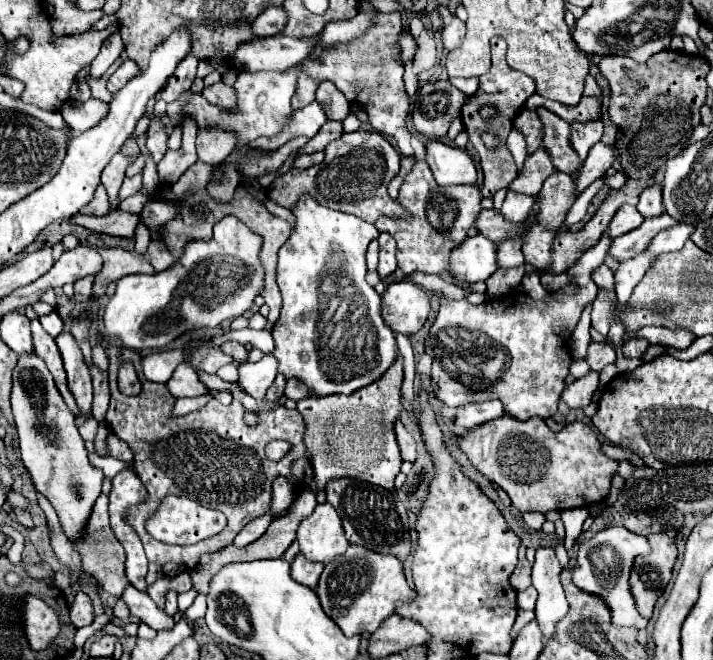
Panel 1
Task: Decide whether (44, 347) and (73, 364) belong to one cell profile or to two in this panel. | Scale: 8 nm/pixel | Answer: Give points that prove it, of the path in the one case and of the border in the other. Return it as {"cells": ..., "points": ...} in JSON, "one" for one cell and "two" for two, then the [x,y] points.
{"cells":"two","points":[[55,337],[56,344],[63,358],[69,391],[75,398],[79,408],[79,414],[77,415]]}

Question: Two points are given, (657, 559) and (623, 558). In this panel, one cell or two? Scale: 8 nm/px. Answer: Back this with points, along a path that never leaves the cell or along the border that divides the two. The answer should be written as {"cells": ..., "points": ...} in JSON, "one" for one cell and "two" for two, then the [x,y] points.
{"cells":"two","points":[[647,537],[651,546],[651,552],[646,555],[639,555],[635,559],[629,577],[629,589],[635,602],[636,610],[639,610],[641,614]]}

